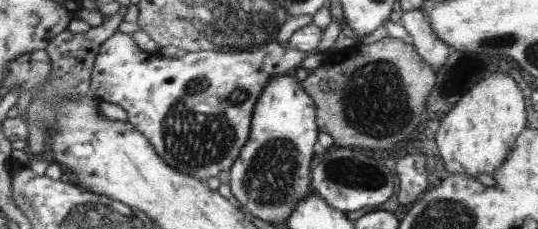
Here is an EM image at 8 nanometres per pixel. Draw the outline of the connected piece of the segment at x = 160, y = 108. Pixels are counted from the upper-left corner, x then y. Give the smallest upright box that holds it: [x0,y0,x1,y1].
[91,37,305,181]

